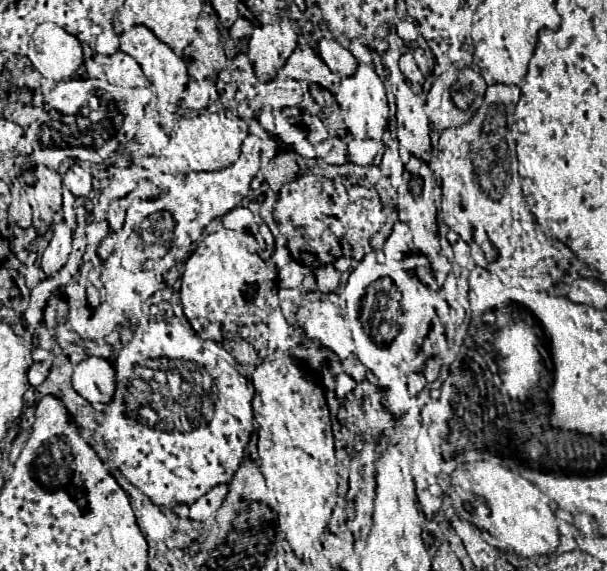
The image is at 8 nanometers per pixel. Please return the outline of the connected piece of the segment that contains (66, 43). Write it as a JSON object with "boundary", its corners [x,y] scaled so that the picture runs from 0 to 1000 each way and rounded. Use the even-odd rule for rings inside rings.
{"boundary":[[[68,42],[51,60],[44,102],[51,116],[77,140],[117,133],[137,109],[140,74],[127,74],[117,60],[91,42]]]}

